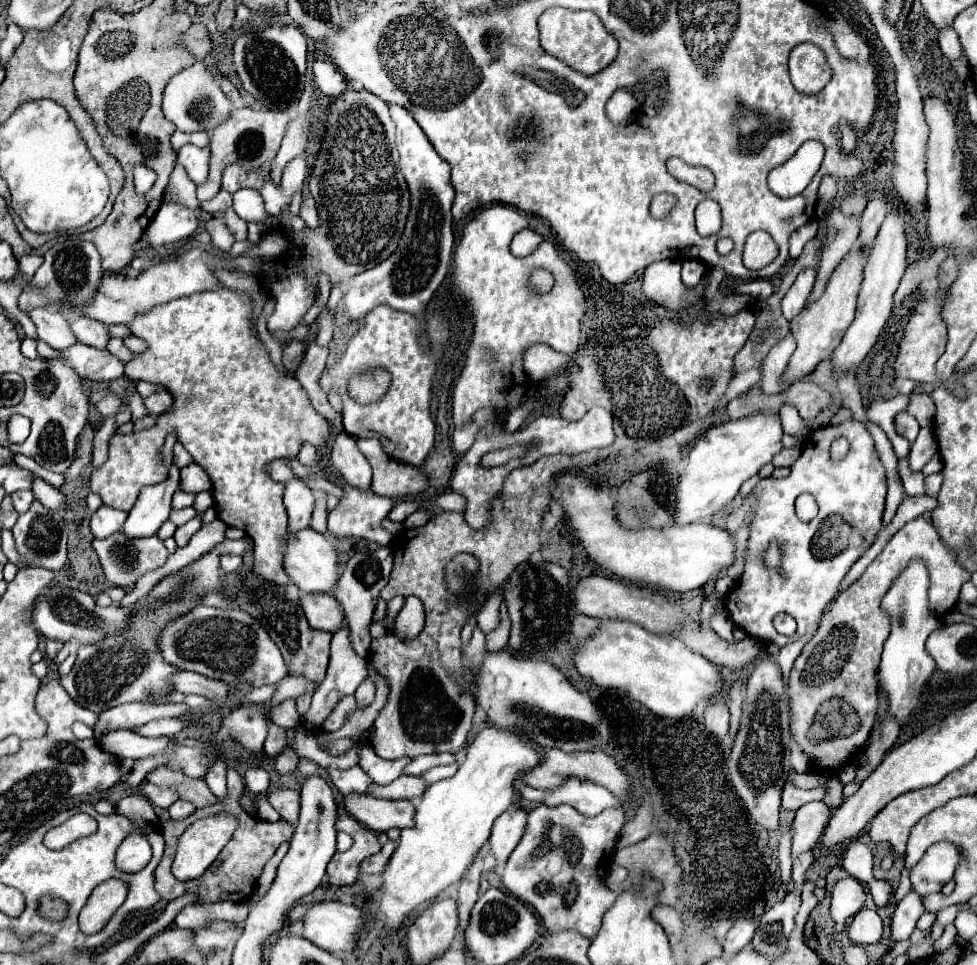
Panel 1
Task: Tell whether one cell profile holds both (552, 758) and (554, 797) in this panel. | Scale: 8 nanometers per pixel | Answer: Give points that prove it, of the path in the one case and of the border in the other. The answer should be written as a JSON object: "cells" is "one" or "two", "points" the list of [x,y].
{"cells":"two","points":[[547,790],[562,785],[567,780],[567,777],[575,776],[580,780],[592,781],[597,785],[602,785],[621,801]]}

